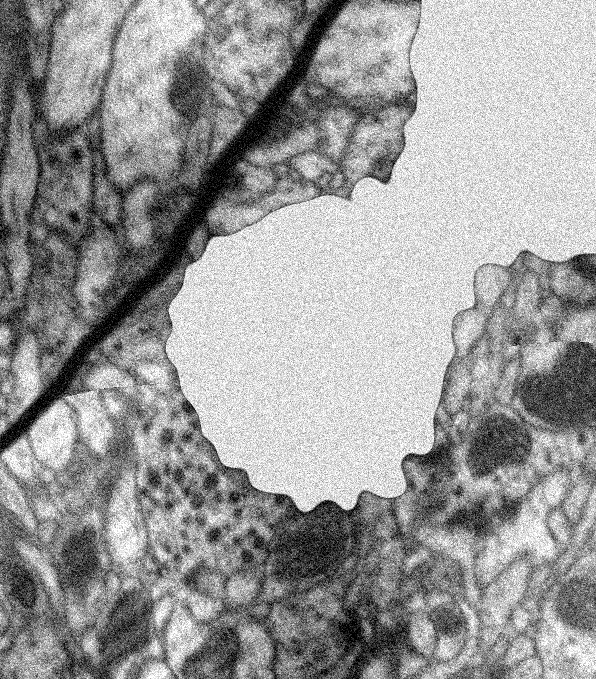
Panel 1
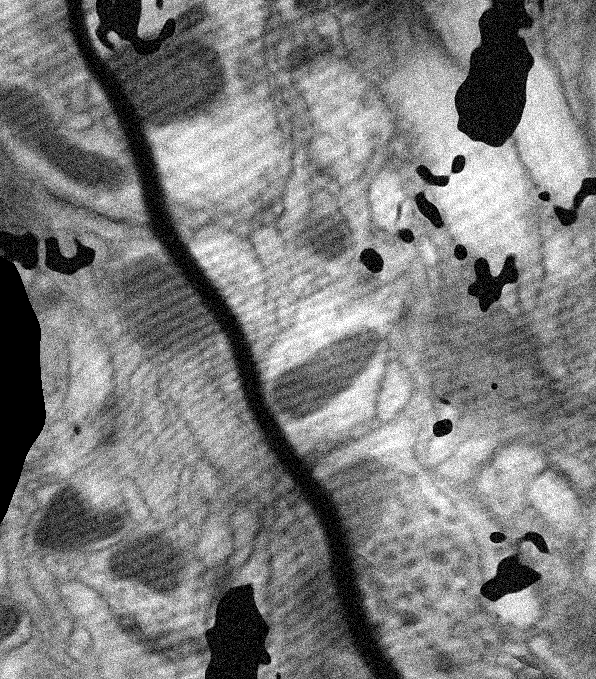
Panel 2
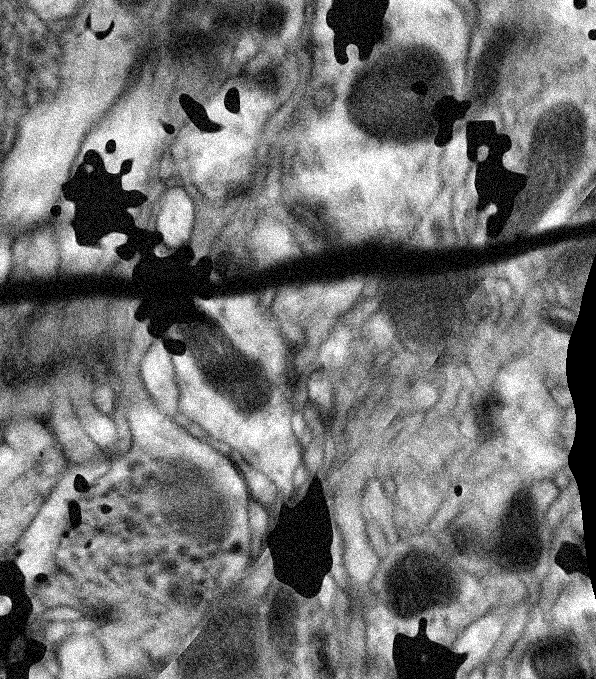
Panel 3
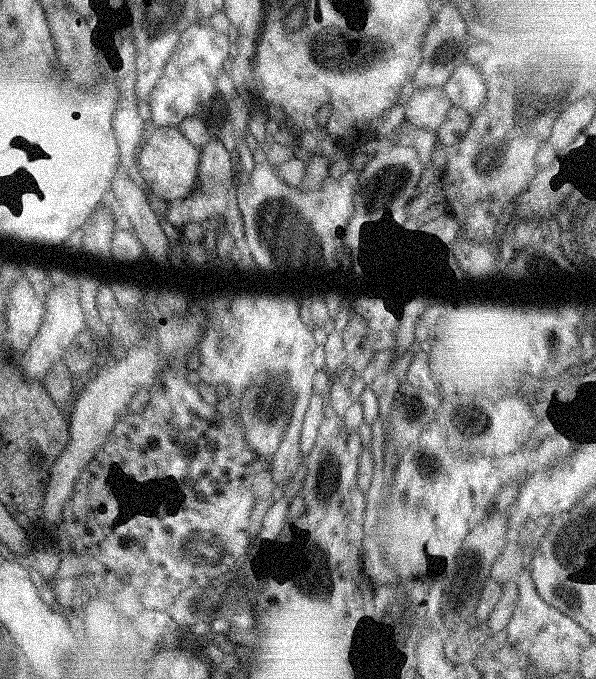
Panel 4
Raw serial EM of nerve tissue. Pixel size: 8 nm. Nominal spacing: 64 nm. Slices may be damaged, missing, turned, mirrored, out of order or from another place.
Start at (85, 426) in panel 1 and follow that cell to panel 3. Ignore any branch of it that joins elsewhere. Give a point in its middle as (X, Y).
(23, 433)

